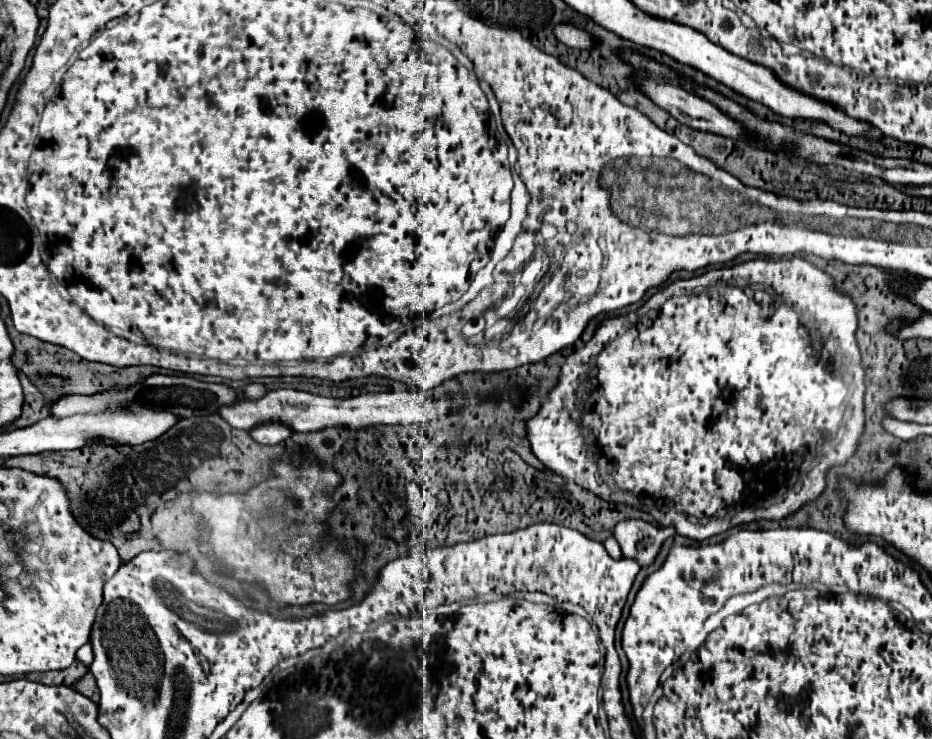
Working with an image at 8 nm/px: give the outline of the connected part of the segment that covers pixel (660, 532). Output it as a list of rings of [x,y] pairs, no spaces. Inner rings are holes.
[[[621,521],[613,531],[623,557],[635,559],[641,567],[653,565],[663,541],[671,535],[673,529],[659,529],[653,523],[645,521]]]

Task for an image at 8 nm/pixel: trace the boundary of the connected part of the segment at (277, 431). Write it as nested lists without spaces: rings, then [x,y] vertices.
[[[261,425],[251,431],[251,437],[255,437],[255,441],[263,445],[277,445],[291,437],[291,429],[287,429],[285,425]]]

